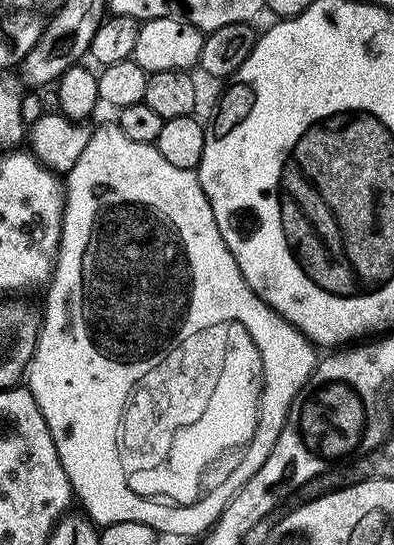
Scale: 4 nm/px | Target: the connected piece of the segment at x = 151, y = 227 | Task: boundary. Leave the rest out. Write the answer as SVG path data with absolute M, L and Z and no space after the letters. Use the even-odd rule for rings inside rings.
M117 125L96 128L94 139L98 142L98 155L102 158L98 171L106 176L103 179L85 179L82 175L74 175L70 179L74 188L71 191L69 188L64 199L58 257L54 261L54 274L51 275L49 284L45 288L45 291L47 290L46 315L44 311L38 329L38 344L24 379L40 413L44 413L46 424L52 433L52 441L56 445L56 453L60 453L60 465L64 465L64 473L68 473L68 481L74 490L74 499L82 502L81 510L99 528L124 521L136 521L140 525L148 525L155 529L167 529L173 523L184 521L185 517L170 515L170 511L162 511L162 501L169 501L171 504L197 502L204 491L202 474L205 473L206 466L233 447L237 449L246 447L252 438L257 425L262 371L278 371L282 379L304 379L307 382L314 371L316 348L288 320L275 313L244 281L224 237L220 237L220 229L216 225L212 205L200 185L197 170L176 169L176 165L171 165L169 161L164 161L164 157L160 157L155 144L131 141L129 137L124 137L124 133ZM141 385L148 385L148 389L152 391L152 403L154 403L152 423L146 441L138 449L116 449L116 459L122 466L122 475L126 478L126 484L122 483L121 473L116 468L110 467L106 450L109 447L111 449L112 443L117 442L118 430L122 424L122 412L130 402L130 394L134 392L136 386Z

